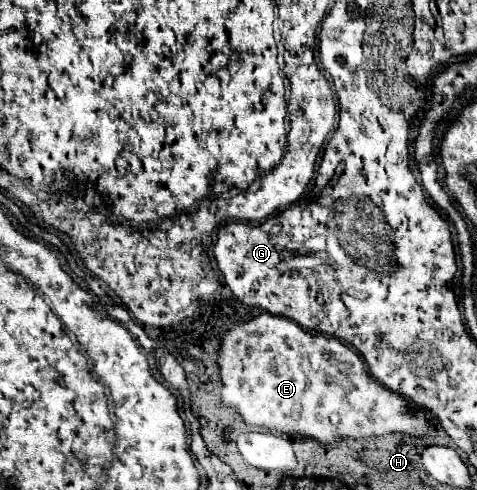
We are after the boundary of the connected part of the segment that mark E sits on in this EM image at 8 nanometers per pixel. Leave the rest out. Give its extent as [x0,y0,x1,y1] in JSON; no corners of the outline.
[218,314,432,448]

